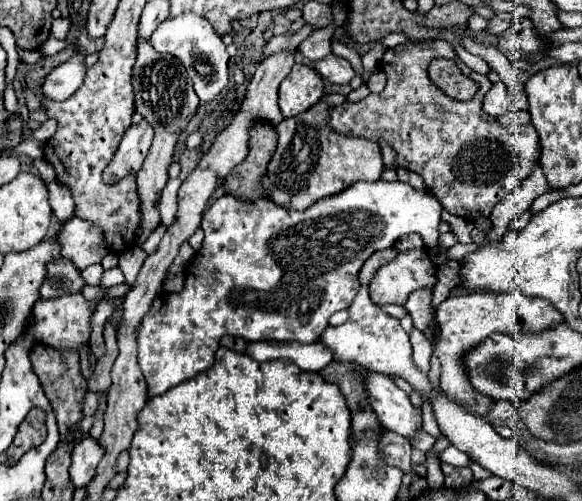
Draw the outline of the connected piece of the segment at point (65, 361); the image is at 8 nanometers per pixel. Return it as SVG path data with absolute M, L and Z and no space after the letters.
M36 344L30 350L30 362L32 362L34 374L38 376L42 390L44 390L46 398L50 400L52 410L56 414L56 420L60 426L60 440L68 440L70 436L74 436L76 440L82 438L82 434L70 432L70 428L82 418L82 400L84 400L84 394L88 392L86 380L80 374L78 354L74 354L74 350L62 350L62 348L54 348L54 346L46 346L46 344Z

